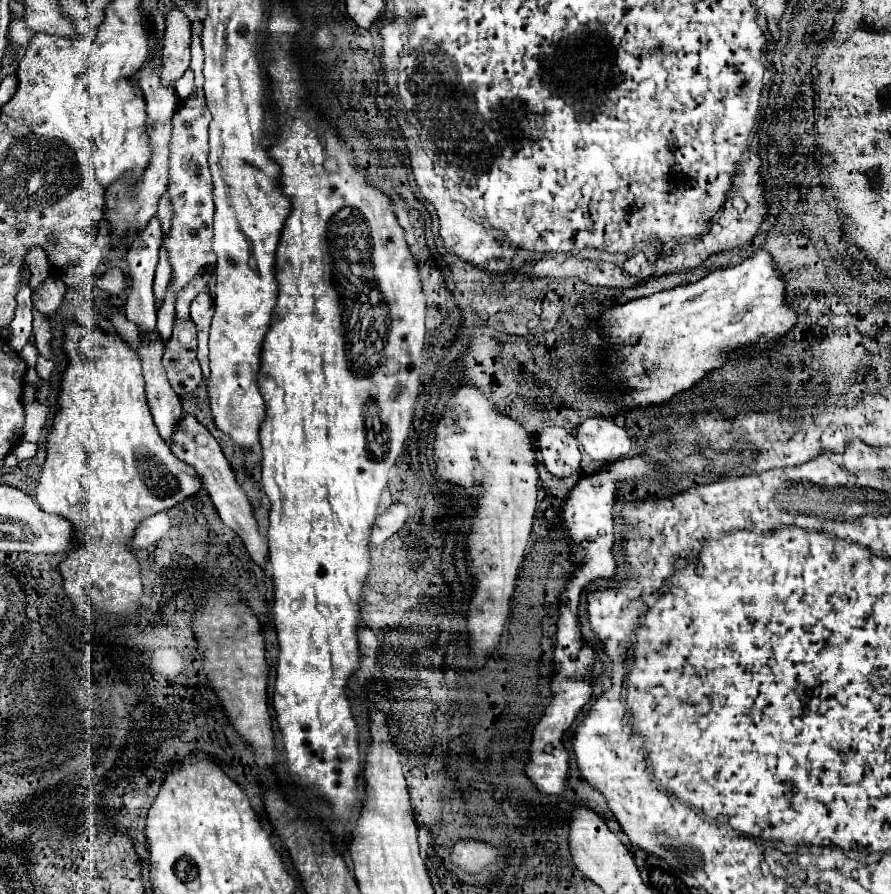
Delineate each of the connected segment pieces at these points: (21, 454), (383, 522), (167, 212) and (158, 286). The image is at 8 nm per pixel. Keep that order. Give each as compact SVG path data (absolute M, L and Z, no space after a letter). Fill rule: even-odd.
M22 441L22 443L18 443L18 445L12 449L12 453L14 453L20 461L32 459L32 457L36 455L36 451L38 451L38 445L36 445L36 443L30 443L30 441Z
M394 503L394 505L390 505L390 509L376 519L370 543L372 543L372 545L380 545L382 541L386 541L386 539L392 537L394 533L398 533L398 531L404 527L404 523L408 521L408 517L410 517L408 505L404 505L404 503Z
M164 193L160 203L158 203L158 217L160 217L164 233L168 233L168 221L172 219L172 207L170 207L170 201L168 201L168 193Z
M164 247L160 251L160 265L156 267L156 277L154 277L154 297L156 301L162 305L164 297L166 297L166 287L170 281L170 265L168 265L168 257L164 257Z

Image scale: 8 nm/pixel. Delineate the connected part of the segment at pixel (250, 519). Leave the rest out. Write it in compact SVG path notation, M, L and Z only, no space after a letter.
M184 415L184 419L182 419L180 425L178 425L178 431L176 431L176 443L172 445L172 453L174 453L180 461L184 461L184 463L188 463L188 465L192 465L192 467L196 469L196 473L200 475L206 491L210 493L210 499L212 499L212 503L216 505L216 511L218 511L220 519L224 521L224 525L228 525L230 529L234 529L234 531L242 537L242 541L244 541L248 553L252 555L252 559L254 559L260 567L266 567L266 565L262 565L262 563L266 563L266 559L268 559L268 545L266 545L266 541L260 537L258 527L256 527L256 519L254 519L254 515L252 515L252 507L250 507L244 491L242 491L240 485L236 483L236 477L234 477L234 473L232 473L232 467L230 467L230 463L226 461L226 457L224 457L218 441L212 437L212 433L210 433L202 423L198 423L196 417Z

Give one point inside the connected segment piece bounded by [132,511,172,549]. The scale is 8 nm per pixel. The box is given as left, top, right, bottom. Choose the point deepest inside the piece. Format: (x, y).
(151, 529)

